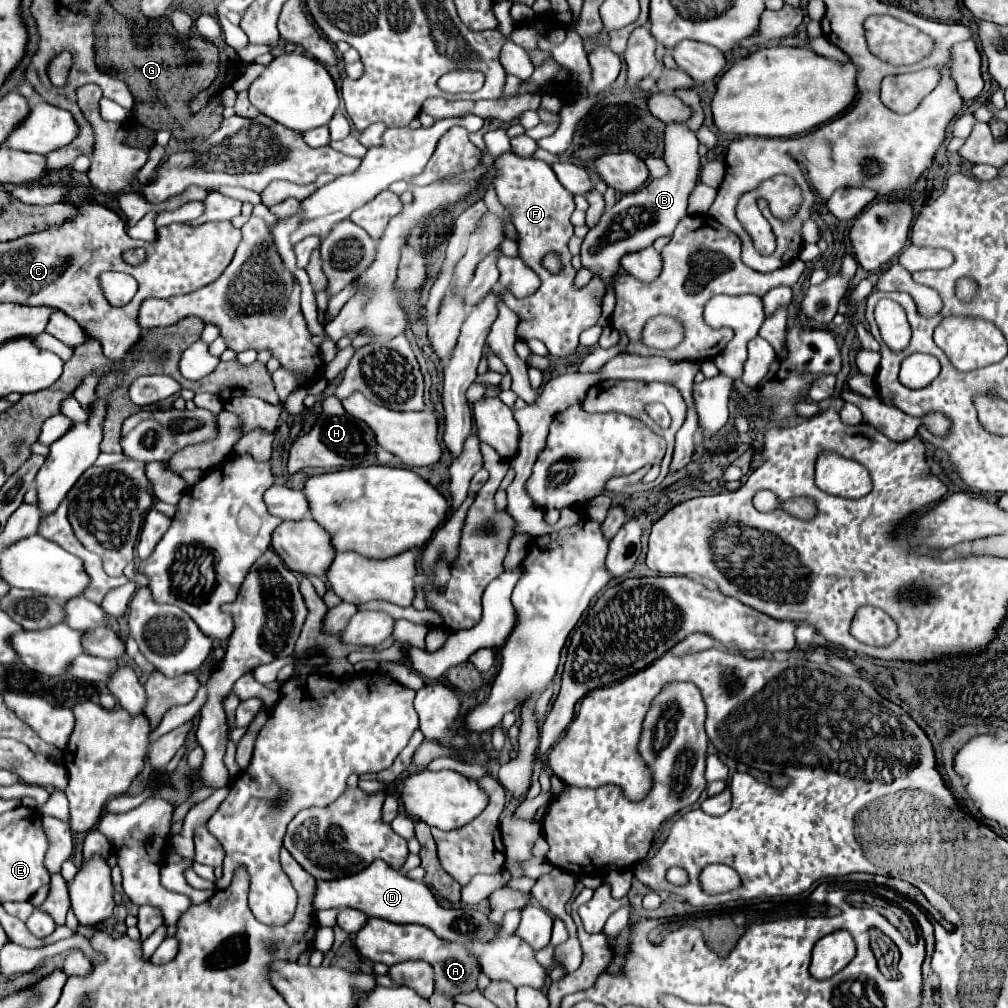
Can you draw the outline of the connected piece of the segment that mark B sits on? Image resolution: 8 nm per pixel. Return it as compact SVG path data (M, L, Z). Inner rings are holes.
M667 124L667 130L665 130L665 162L667 162L667 166L669 166L669 174L667 174L667 176L665 176L665 178L659 178L659 180L651 180L651 182L649 182L649 184L647 184L647 188L645 188L645 186L643 186L643 188L641 188L641 190L635 190L635 192L631 192L631 194L623 194L623 196L621 196L621 198L619 198L619 202L617 202L617 204L615 204L615 206L613 206L613 208L609 208L609 210L605 210L605 214L603 214L603 216L601 216L601 218L599 218L599 222L597 222L597 224L595 224L595 226L593 226L593 228L589 228L589 232L587 232L587 236L585 236L585 238L583 238L583 244L581 244L581 264L583 264L583 266L585 266L585 268L589 268L589 270L591 270L591 272L593 272L593 276L597 276L597 278L601 278L601 280L603 280L603 282L605 282L605 286L609 286L609 284L611 284L611 282L613 282L613 278L615 278L615 276L617 276L617 274L619 274L619 268L621 268L621 264L619 264L619 262L621 262L621 258L623 258L623 256L625 256L625 254L631 254L631 252L637 252L637 250L643 250L643 248L647 248L647 246L651 246L651 244L653 244L653 242L655 242L655 240L657 240L657 238L659 238L659 236L671 236L671 234L673 234L673 230L675 230L675 226L677 226L677 224L679 224L679 220L681 220L681 218L683 218L683 216L685 216L685 210L687 210L687 198L689 198L689 194L691 194L691 190L693 190L693 188L695 188L695 184L697 184L697 178L699 178L699 154L697 154L697 146L699 146L699 142L697 142L697 136L695 136L695 134L693 134L693 132L691 132L691 130L689 130L689 128L687 128L687 126L685 126L685 124ZM639 212L641 212L641 214L647 214L647 224L643 224L643 222L641 222L641 220L633 220L633 216L635 216L635 214L639 214Z

